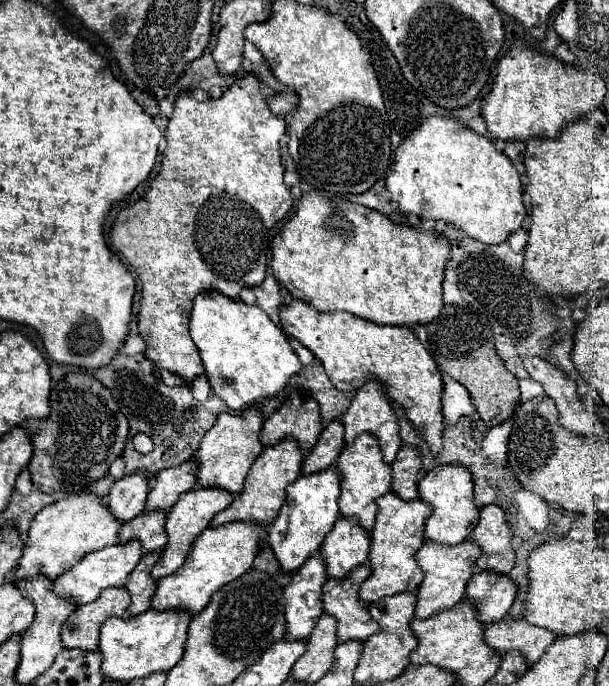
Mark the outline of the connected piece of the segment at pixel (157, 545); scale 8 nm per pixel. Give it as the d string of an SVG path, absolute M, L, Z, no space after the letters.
M159 511L141 513L139 517L123 523L123 527L119 529L119 543L129 543L131 539L137 539L141 543L143 553L163 551L167 543L165 515L161 515Z

